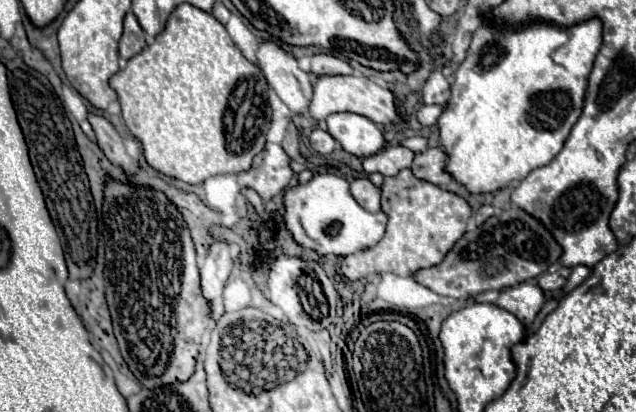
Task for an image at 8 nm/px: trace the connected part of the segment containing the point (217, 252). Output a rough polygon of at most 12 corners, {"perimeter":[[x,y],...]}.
{"perimeter":[[212,237],[200,261],[201,290],[210,317],[224,313],[222,291],[232,269],[230,247]]}

